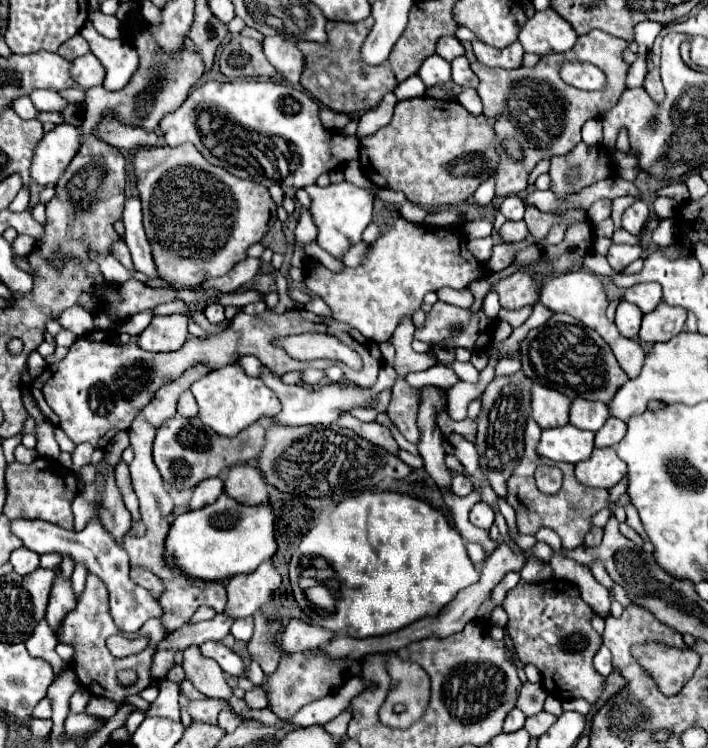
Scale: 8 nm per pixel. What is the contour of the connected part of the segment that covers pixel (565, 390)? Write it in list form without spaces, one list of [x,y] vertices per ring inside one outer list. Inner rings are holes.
[[[553,314],[543,326],[529,330],[525,340],[521,342],[521,370],[535,384],[553,388],[569,398],[583,396],[587,400],[609,402],[617,388],[629,380],[627,374],[619,368],[611,348],[603,342],[597,332],[585,328],[583,324],[563,322],[563,314]],[[573,330],[577,330],[579,334]]]

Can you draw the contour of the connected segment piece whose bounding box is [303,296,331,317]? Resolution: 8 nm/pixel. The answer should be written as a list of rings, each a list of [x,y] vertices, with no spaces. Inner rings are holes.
[[[318,296],[313,297],[309,303],[303,305],[303,309],[313,312],[314,314],[318,316],[325,316],[325,317],[331,316],[330,308]]]

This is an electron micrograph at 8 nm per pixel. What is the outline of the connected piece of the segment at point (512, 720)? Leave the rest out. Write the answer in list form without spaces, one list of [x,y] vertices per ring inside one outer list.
[[[513,708],[507,718],[505,718],[505,724],[503,724],[503,732],[517,732],[521,730],[525,724],[525,714],[519,710],[519,708]]]

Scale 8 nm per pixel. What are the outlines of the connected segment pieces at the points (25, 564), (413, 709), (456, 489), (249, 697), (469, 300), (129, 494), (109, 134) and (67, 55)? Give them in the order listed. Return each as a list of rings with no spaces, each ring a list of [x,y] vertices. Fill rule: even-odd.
[[[17,548],[11,552],[11,560],[9,560],[15,568],[17,574],[25,576],[29,572],[33,572],[39,566],[39,554],[37,552],[29,552],[29,548]]]
[[[395,654],[389,658],[387,672],[391,677],[391,689],[379,710],[379,720],[389,728],[405,730],[405,728],[413,726],[415,720],[421,718],[421,714],[425,714],[425,708],[429,706],[429,696],[431,696],[431,680],[429,680],[429,676],[425,674],[425,670],[421,666],[417,666],[413,662],[403,662]],[[397,704],[405,706],[405,710],[399,714],[394,711]]]
[[[453,476],[451,492],[457,494],[457,496],[467,496],[469,492],[473,492],[473,486],[471,486],[471,482],[465,476]]]
[[[259,688],[259,690],[251,690],[251,692],[245,694],[245,704],[247,704],[249,708],[263,708],[263,706],[267,706],[269,702],[267,702],[265,692]]]
[[[441,288],[437,290],[439,300],[459,306],[459,308],[469,308],[473,304],[473,294],[469,290],[455,290],[455,288]]]
[[[119,460],[115,474],[117,474],[117,488],[121,492],[123,502],[133,516],[133,524],[137,524],[139,522],[139,501],[132,487],[129,466],[123,464],[123,460]]]
[[[107,114],[97,128],[97,136],[107,144],[119,150],[135,150],[135,148],[151,148],[157,146],[159,136],[155,132],[145,132],[143,128],[123,126],[115,116]]]
[[[81,34],[73,36],[65,44],[61,44],[61,48],[57,50],[57,54],[63,56],[65,60],[69,60],[69,62],[75,60],[75,58],[79,58],[79,56],[85,56],[87,52],[89,52],[89,44],[87,44],[87,40]]]

